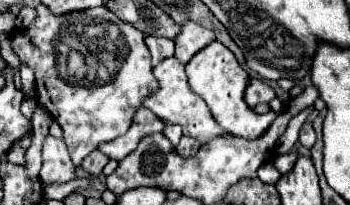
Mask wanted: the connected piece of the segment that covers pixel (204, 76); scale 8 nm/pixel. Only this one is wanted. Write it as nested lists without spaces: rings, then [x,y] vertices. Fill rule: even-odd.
[[[212,41],[208,47],[202,47],[200,53],[196,53],[188,63],[186,63],[186,77],[194,93],[198,93],[206,105],[210,107],[216,123],[224,127],[228,133],[244,137],[244,139],[256,139],[260,137],[276,117],[274,111],[258,115],[244,103],[244,87],[248,83],[248,73],[238,65],[234,53],[222,45],[220,41]]]

